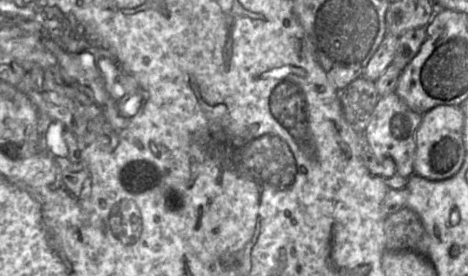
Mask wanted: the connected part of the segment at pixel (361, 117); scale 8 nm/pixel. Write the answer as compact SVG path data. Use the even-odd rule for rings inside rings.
M360 76L340 91L343 114L350 126L363 133L379 100L375 82Z

